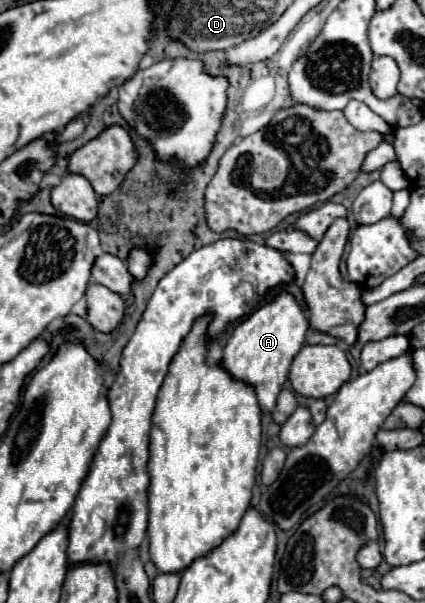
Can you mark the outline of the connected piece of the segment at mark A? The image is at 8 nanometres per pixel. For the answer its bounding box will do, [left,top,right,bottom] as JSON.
[220,292,308,412]

